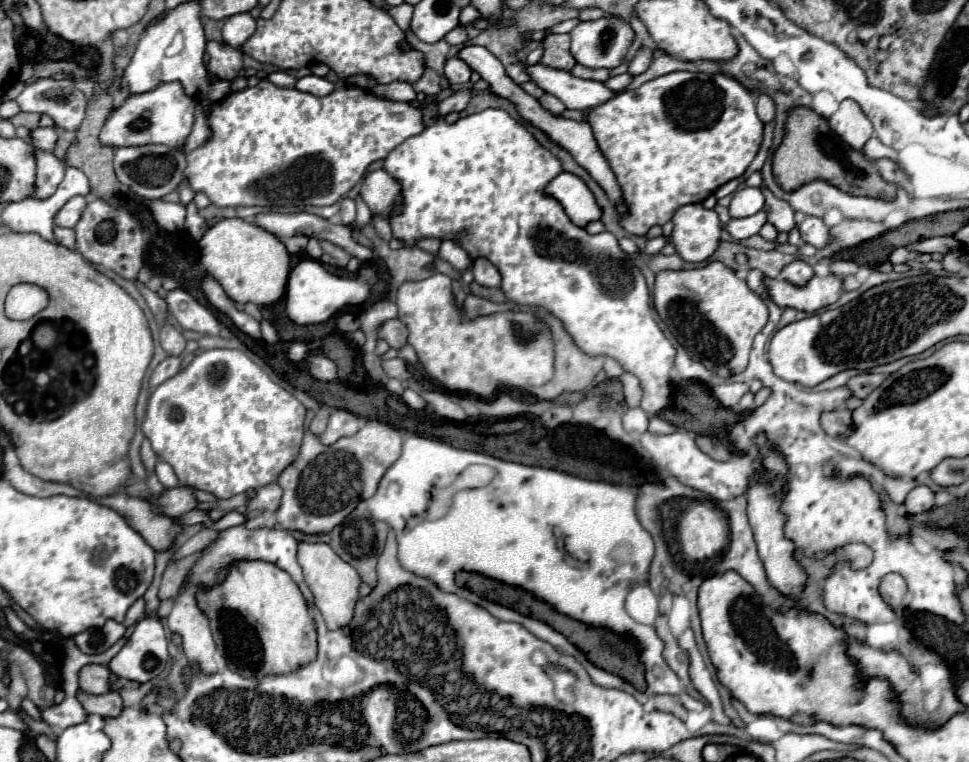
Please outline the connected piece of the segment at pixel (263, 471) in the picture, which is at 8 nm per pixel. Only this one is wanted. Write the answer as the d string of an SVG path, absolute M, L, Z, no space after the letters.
M222 348L222 350L204 350L204 352L200 352L188 364L188 368L184 368L182 372L178 372L176 376L172 376L170 380L166 380L164 384L160 384L150 394L150 400L148 400L148 406L146 406L146 418L142 420L142 426L140 428L142 428L144 436L150 440L152 450L160 458L164 458L164 462L168 462L174 468L176 476L178 476L178 480L182 484L194 486L198 490L212 492L216 498L232 498L232 496L242 494L246 490L256 490L256 488L262 488L262 486L268 486L268 484L276 482L276 478L280 476L280 472L296 460L298 450L300 450L300 442L302 442L302 436L304 436L304 418L306 418L306 408L288 390L284 390L282 386L278 386L276 382L272 382L268 378L268 374L260 366L256 366L244 352Z

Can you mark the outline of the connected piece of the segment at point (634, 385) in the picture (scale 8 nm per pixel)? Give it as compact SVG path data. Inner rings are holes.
M624 372L620 378L618 378L624 386L624 396L626 396L626 404L630 408L636 408L640 404L640 398L642 398L642 390L640 390L640 384L638 384L638 378L634 378L632 374Z

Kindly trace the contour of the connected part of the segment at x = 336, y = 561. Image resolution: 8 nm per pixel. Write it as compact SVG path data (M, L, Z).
M302 542L298 546L298 562L304 570L304 578L306 584L310 586L312 594L314 594L314 602L316 608L322 612L326 626L330 630L338 630L350 624L352 616L354 616L354 604L358 602L358 588L360 588L360 576L358 570L352 568L350 564L346 564L328 544L308 544Z

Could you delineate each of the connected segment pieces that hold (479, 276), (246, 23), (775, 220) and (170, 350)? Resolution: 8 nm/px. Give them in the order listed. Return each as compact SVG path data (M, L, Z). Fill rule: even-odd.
M478 256L474 260L472 274L474 274L474 280L482 286L500 286L500 282L502 282L502 274L498 272L498 268L484 256Z
M236 14L226 18L222 28L222 38L228 46L240 50L242 44L254 34L254 30L256 30L256 20L250 14Z
M762 186L762 192L766 196L766 206L764 210L768 212L768 222L778 230L778 232L790 232L796 226L796 212L786 204L786 200L776 198L768 188Z
M164 324L160 330L160 344L166 350L168 356L180 356L186 348L186 340L184 336L172 326L172 324Z

